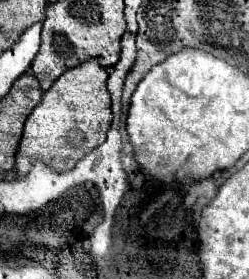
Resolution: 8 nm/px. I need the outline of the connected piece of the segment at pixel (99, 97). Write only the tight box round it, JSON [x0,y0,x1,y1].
[17,59,111,175]

